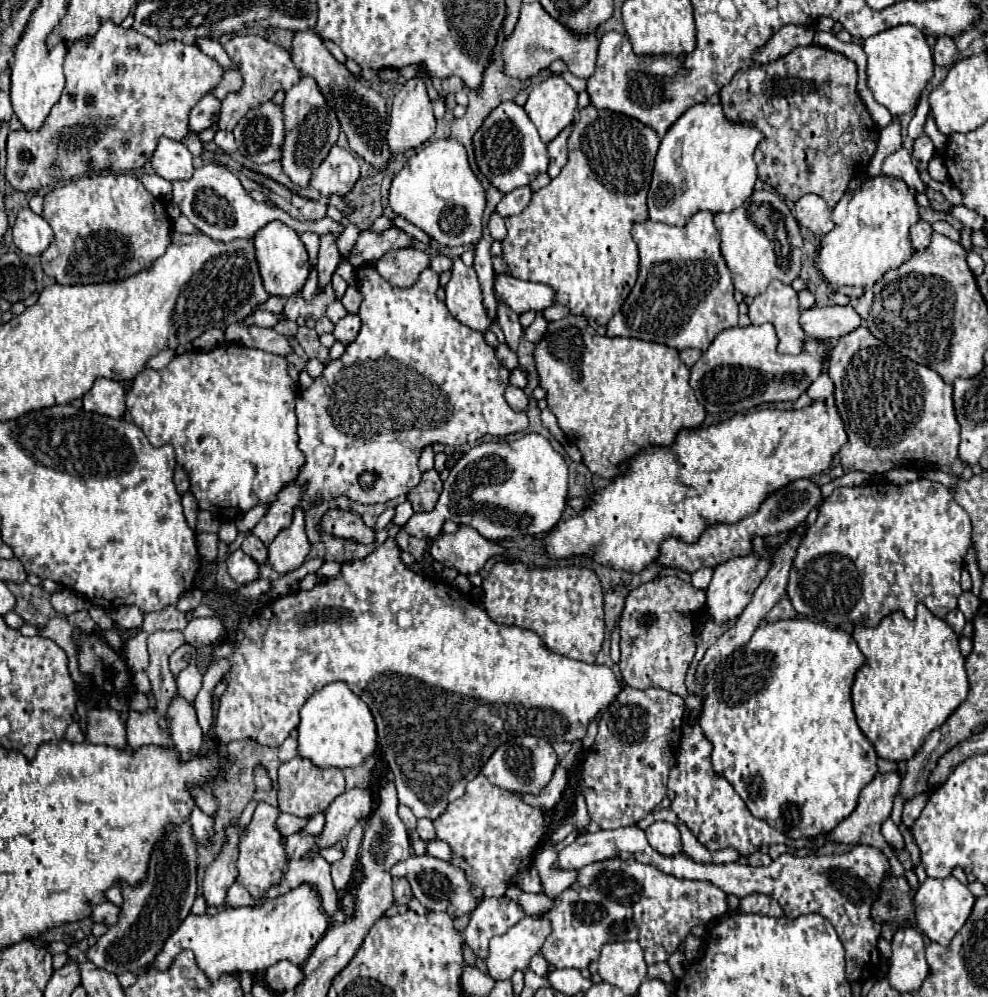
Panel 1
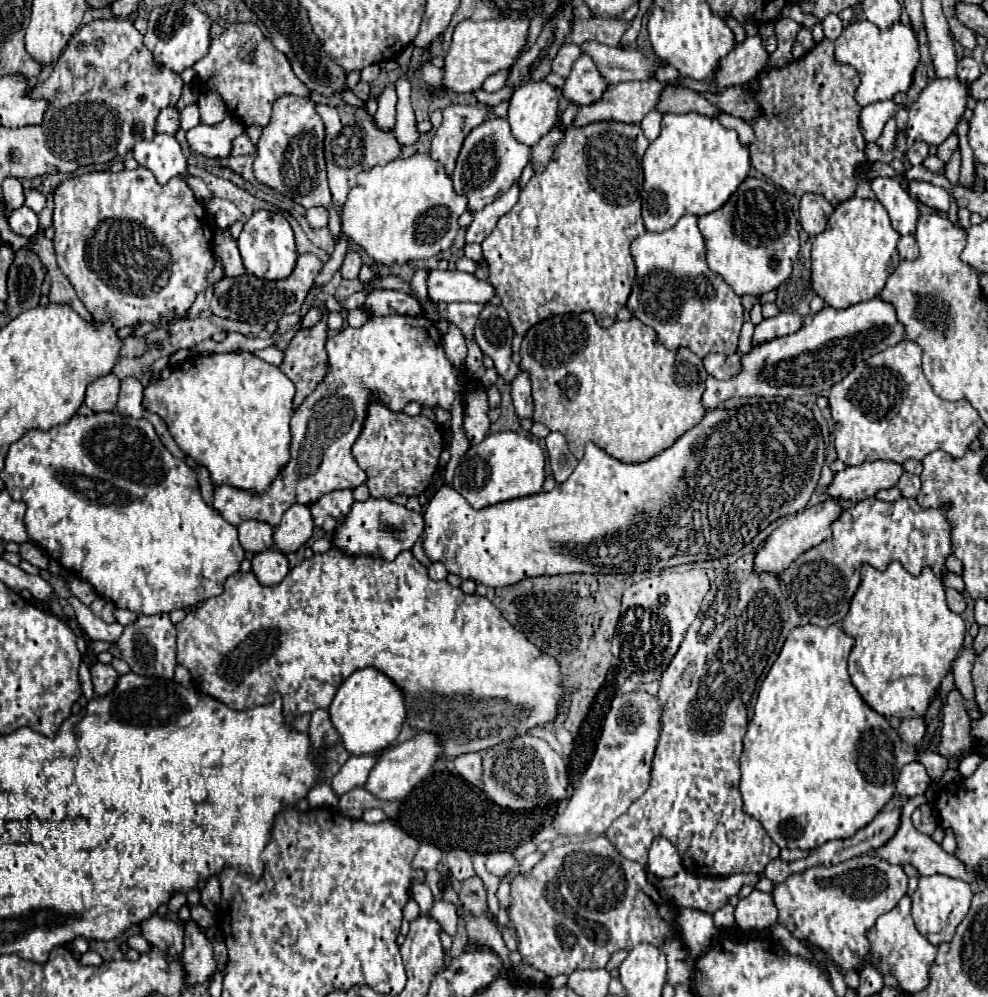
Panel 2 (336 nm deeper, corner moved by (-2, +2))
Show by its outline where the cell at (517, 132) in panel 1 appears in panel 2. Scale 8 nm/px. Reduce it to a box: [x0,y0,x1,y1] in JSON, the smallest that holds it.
[452,117,530,211]

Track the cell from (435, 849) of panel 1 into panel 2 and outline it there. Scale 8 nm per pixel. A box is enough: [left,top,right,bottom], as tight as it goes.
[508,835,682,979]

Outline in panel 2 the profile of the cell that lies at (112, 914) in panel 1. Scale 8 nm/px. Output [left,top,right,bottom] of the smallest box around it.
[140,913,182,959]

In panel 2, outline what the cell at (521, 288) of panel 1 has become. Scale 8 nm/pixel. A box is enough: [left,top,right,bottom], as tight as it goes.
[428,269,494,305]

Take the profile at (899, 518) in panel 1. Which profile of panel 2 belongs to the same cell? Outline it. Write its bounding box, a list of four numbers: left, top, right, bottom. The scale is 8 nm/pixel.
[790,497,952,625]

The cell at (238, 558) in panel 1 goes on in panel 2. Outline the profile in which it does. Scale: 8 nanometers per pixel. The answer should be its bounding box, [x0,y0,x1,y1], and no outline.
[252,549,288,585]

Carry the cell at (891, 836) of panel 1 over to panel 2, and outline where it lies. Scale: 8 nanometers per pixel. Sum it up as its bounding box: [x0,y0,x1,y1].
[894,763,930,797]

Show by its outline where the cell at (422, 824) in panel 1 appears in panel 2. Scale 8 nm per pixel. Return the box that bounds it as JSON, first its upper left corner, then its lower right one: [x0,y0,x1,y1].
[444,849,474,881]

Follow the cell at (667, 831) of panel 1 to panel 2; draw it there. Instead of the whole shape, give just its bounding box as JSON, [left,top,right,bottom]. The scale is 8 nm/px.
[648,837,682,879]

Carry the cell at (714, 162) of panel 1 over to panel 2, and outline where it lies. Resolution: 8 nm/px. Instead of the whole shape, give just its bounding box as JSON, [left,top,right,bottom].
[642,113,750,231]

